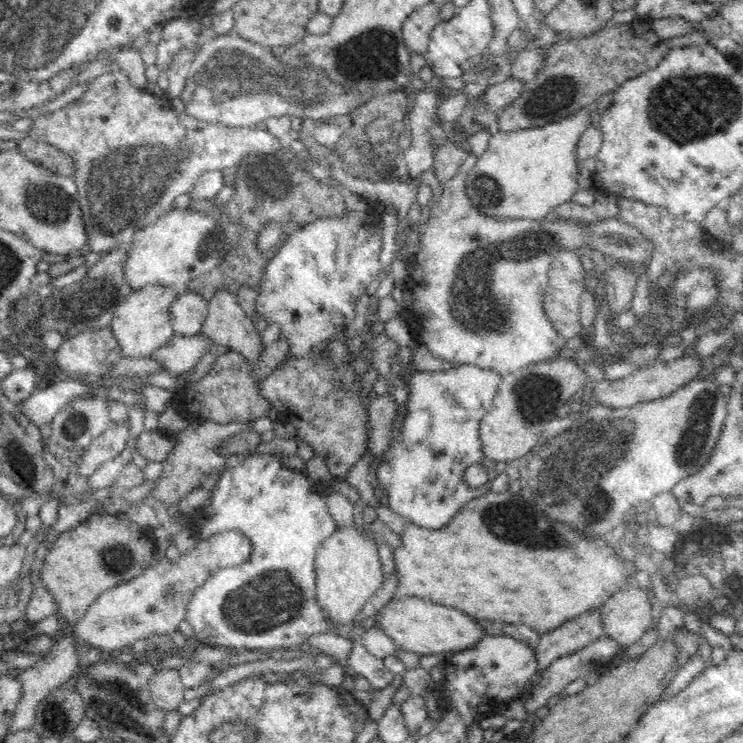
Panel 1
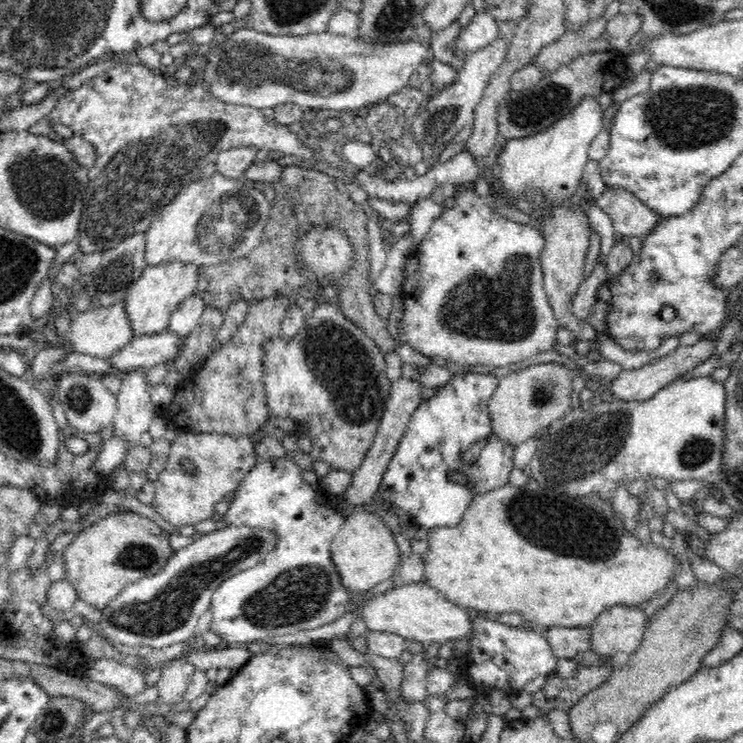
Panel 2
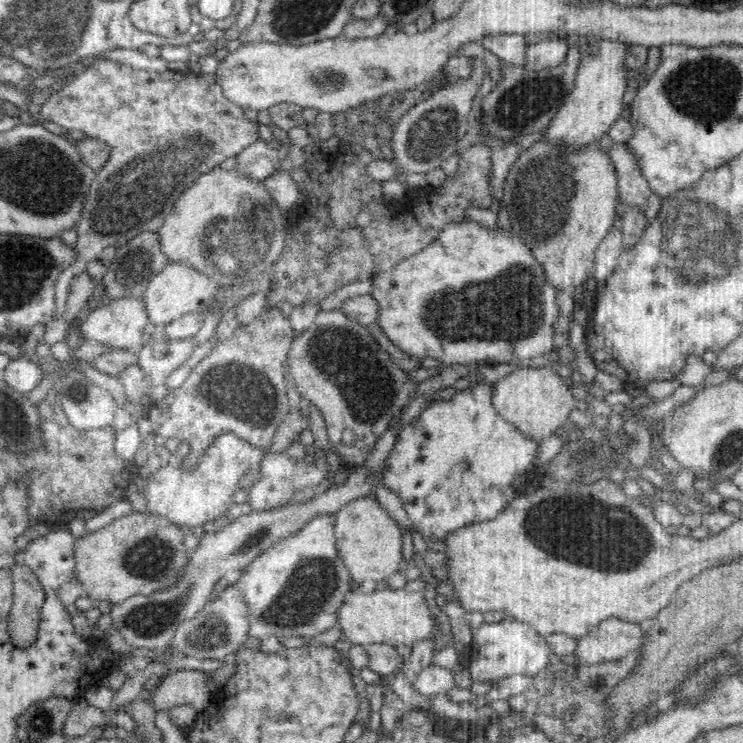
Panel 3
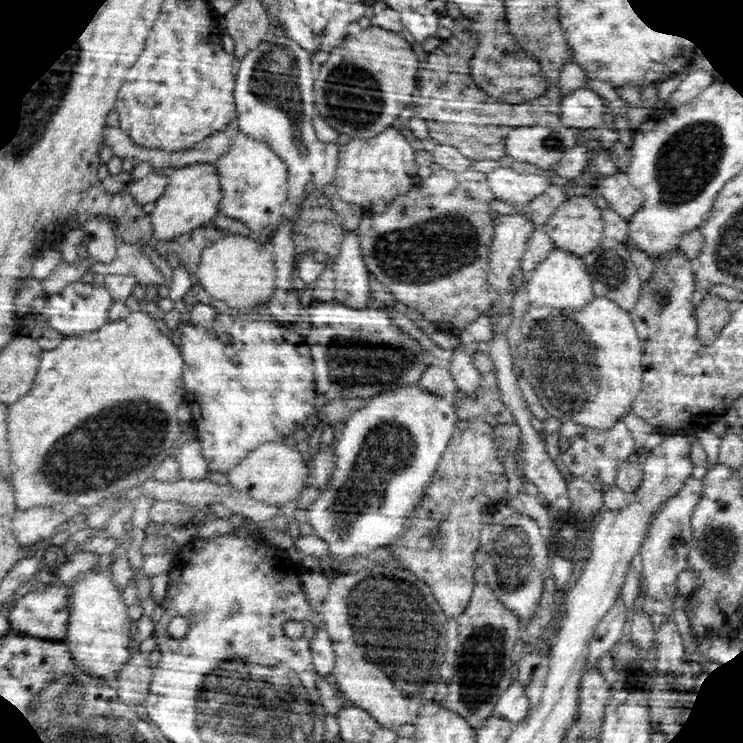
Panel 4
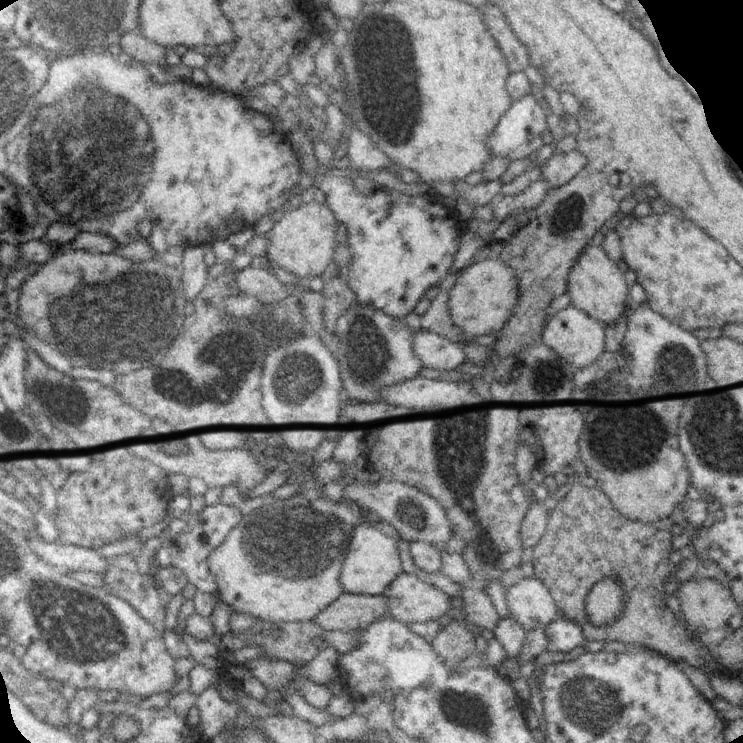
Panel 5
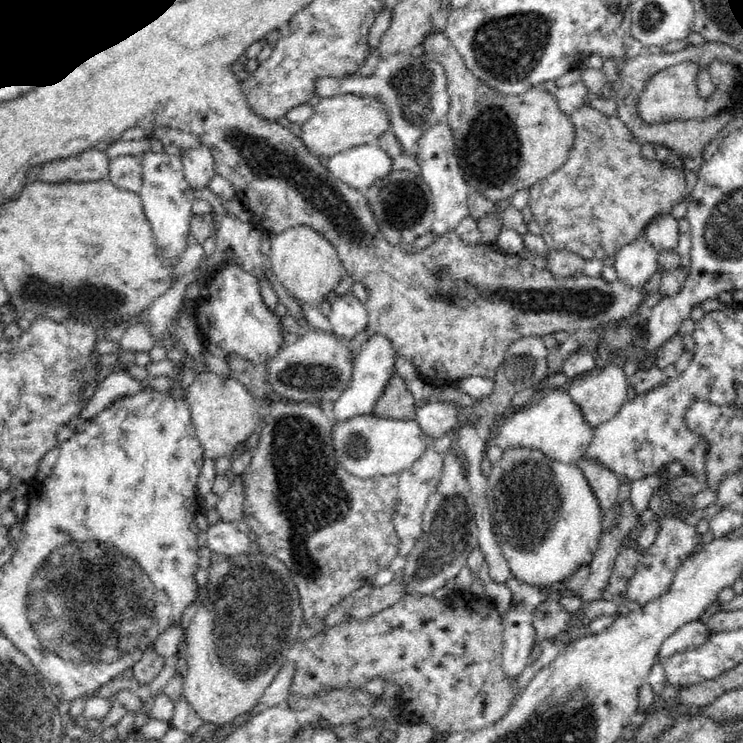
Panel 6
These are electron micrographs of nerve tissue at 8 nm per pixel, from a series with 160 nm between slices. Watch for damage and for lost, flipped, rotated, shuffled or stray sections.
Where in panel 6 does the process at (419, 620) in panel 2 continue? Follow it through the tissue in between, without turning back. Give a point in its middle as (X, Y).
(339, 122)

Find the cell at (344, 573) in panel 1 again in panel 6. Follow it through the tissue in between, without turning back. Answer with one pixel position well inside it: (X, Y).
(307, 265)

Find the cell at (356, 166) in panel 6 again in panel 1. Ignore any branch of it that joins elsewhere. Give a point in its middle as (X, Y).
(270, 604)

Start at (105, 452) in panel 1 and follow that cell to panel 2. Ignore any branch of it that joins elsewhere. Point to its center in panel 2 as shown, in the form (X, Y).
(136, 411)

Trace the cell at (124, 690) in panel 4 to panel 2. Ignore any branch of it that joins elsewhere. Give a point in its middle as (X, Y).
(642, 384)

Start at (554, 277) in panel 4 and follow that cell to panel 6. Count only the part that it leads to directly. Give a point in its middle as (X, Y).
(555, 425)

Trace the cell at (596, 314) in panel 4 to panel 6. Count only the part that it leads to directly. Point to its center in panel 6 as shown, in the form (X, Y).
(544, 515)

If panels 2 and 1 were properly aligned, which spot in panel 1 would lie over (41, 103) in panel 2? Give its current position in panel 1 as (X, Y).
(30, 105)

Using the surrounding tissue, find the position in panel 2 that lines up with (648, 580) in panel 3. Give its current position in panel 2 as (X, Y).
(643, 579)

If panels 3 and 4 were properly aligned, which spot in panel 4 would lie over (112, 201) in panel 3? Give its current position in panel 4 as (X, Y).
(677, 278)

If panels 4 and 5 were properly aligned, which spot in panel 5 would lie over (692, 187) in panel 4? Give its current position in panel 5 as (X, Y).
(443, 716)

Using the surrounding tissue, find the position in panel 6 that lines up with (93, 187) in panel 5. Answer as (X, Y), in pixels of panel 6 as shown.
(127, 606)

